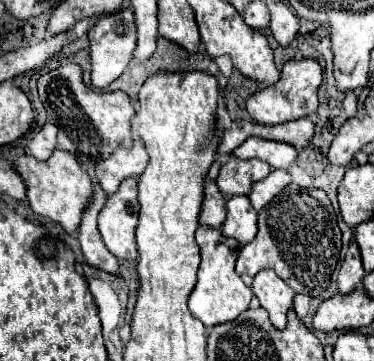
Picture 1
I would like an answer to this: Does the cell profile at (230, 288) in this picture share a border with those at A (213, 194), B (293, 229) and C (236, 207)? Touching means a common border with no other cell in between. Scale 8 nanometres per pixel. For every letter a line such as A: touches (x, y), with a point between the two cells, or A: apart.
A: touches (209, 227)
B: touches (235, 262)
C: touches (230, 237)

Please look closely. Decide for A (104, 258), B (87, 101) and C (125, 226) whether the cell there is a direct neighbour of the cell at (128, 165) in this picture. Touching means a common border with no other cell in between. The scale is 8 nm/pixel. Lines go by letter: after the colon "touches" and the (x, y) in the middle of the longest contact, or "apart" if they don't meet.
A: touches (99, 185)
B: touches (113, 152)
C: touches (120, 183)

